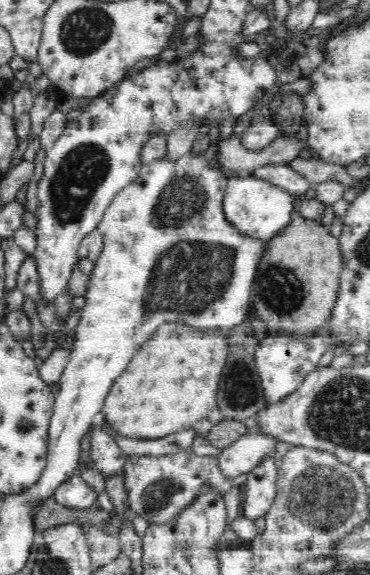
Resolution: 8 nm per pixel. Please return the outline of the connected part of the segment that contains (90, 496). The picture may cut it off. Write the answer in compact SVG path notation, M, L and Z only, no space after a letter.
M78 474L65 480L54 489L54 502L68 509L90 509L97 500L97 494L89 488Z

